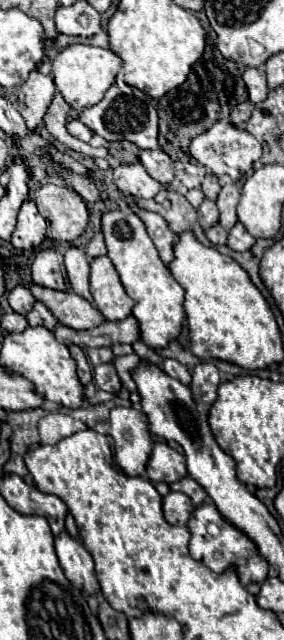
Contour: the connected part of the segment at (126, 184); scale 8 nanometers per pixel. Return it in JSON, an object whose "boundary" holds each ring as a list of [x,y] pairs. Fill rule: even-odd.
{"boundary":[[[119,164],[113,168],[113,182],[125,196],[151,198],[163,188],[141,164]]]}

